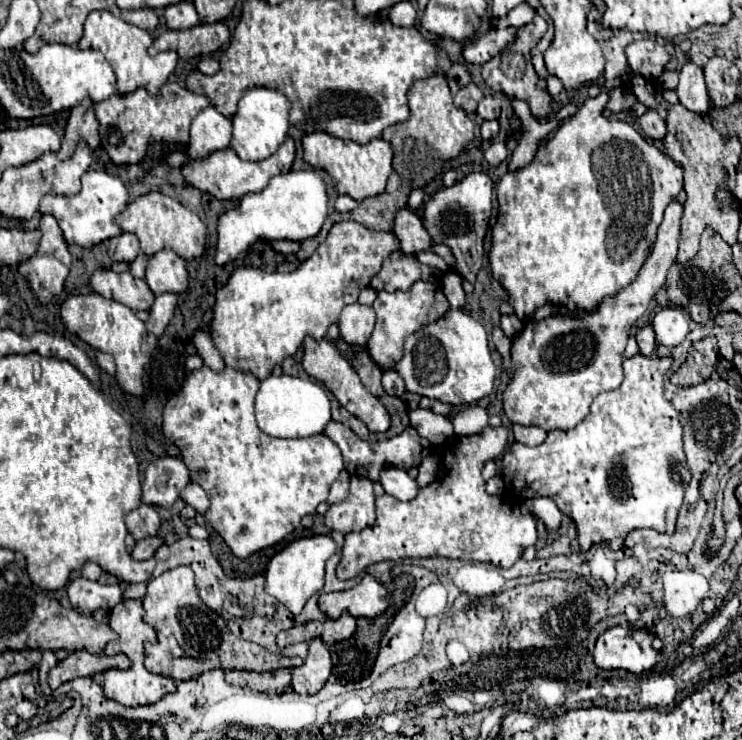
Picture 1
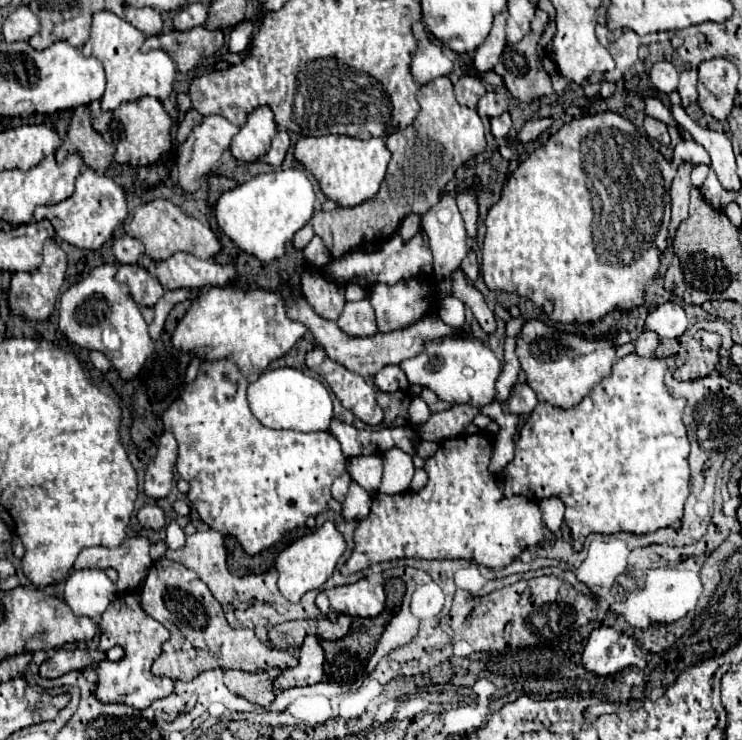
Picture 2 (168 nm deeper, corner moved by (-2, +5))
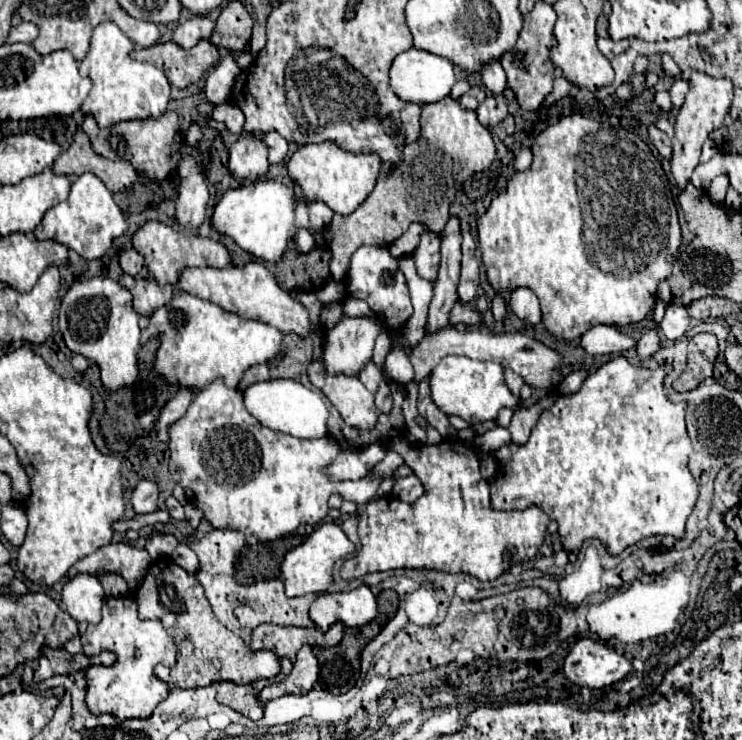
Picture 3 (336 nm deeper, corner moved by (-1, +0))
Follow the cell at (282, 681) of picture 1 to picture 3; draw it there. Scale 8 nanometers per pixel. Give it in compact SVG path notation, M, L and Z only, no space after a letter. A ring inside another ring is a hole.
M219 682L217 700L251 720L259 720L263 716L263 706L257 694L259 692L253 686L235 684L235 682Z

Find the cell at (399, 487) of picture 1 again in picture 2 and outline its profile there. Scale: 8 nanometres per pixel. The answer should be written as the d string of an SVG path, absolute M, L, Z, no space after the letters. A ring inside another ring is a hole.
M378 453L348 457L346 459L346 469L348 469L352 481L356 481L368 493L378 491L380 477L382 477L382 457Z

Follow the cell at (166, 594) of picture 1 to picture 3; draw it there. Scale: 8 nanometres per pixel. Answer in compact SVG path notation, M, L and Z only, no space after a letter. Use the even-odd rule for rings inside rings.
M157 560L151 564L143 584L135 592L135 600L139 604L139 616L145 620L159 620L165 630L171 634L177 646L177 662L173 668L155 668L155 676L177 688L195 688L207 686L223 680L231 680L237 684L251 684L261 678L275 678L281 672L281 664L277 654L269 650L253 652L235 636L229 628L225 628L213 614L203 586L197 578L173 560Z

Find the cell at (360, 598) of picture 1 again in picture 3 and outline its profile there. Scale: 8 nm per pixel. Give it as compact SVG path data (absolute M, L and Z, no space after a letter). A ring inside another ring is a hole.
M365 584L349 592L319 594L311 604L309 616L323 632L335 622L343 622L345 626L363 626L377 616L377 600Z

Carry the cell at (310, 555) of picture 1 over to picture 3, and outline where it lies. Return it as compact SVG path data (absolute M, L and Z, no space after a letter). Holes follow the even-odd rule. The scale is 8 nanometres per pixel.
M323 522L303 544L299 544L297 548L289 550L285 554L285 560L281 564L281 574L283 574L283 582L285 582L285 594L289 598L295 596L305 596L305 594L319 594L319 592L327 592L327 588L331 586L331 574L333 574L333 564L341 558L347 556L355 550L353 542L345 536L345 532L335 524L335 522Z

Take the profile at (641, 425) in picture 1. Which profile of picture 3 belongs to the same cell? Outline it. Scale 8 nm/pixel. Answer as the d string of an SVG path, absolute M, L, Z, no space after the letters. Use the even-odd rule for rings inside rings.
M619 356L615 360L605 362L597 372L589 374L583 380L583 386L579 392L559 396L551 408L541 412L541 416L539 416L539 420L537 420L535 428L531 430L531 436L525 444L509 442L509 444L501 446L499 450L495 450L495 456L499 458L499 472L497 472L495 480L491 480L491 506L497 510L521 510L521 506L529 506L529 504L539 506L551 520L555 520L559 524L559 538L563 542L563 548L569 554L569 562L575 562L581 544L585 540L591 540L591 538L599 538L601 542L605 542L613 556L621 554L627 546L633 546L635 542L649 538L649 536L655 536L655 534L669 534L673 538L683 538L685 522L687 522L687 518L689 518L689 514L697 502L699 490L697 490L697 484L695 484L689 468L687 468L687 460L693 453L691 440L689 440L688 432L685 430L685 410L689 405L687 400L683 398L683 394L672 394L672 391L676 390L673 387L670 387L669 390L668 387L664 386L665 376L667 376L665 366L657 366L655 370L649 370L643 366L633 366L627 358Z

